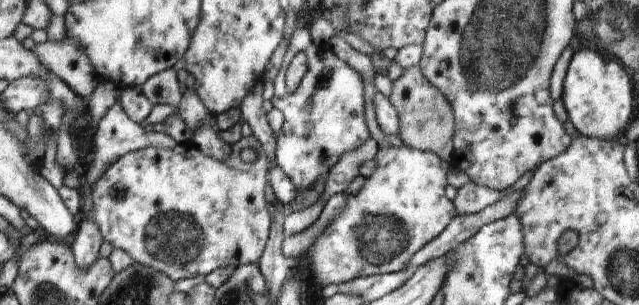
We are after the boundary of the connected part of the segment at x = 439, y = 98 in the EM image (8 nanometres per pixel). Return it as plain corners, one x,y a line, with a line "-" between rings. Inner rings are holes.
419,65
407,68
393,82
388,100
399,116
398,136
403,144
413,149
437,154
444,162
453,159
452,139
454,138
454,108
435,86
422,74

